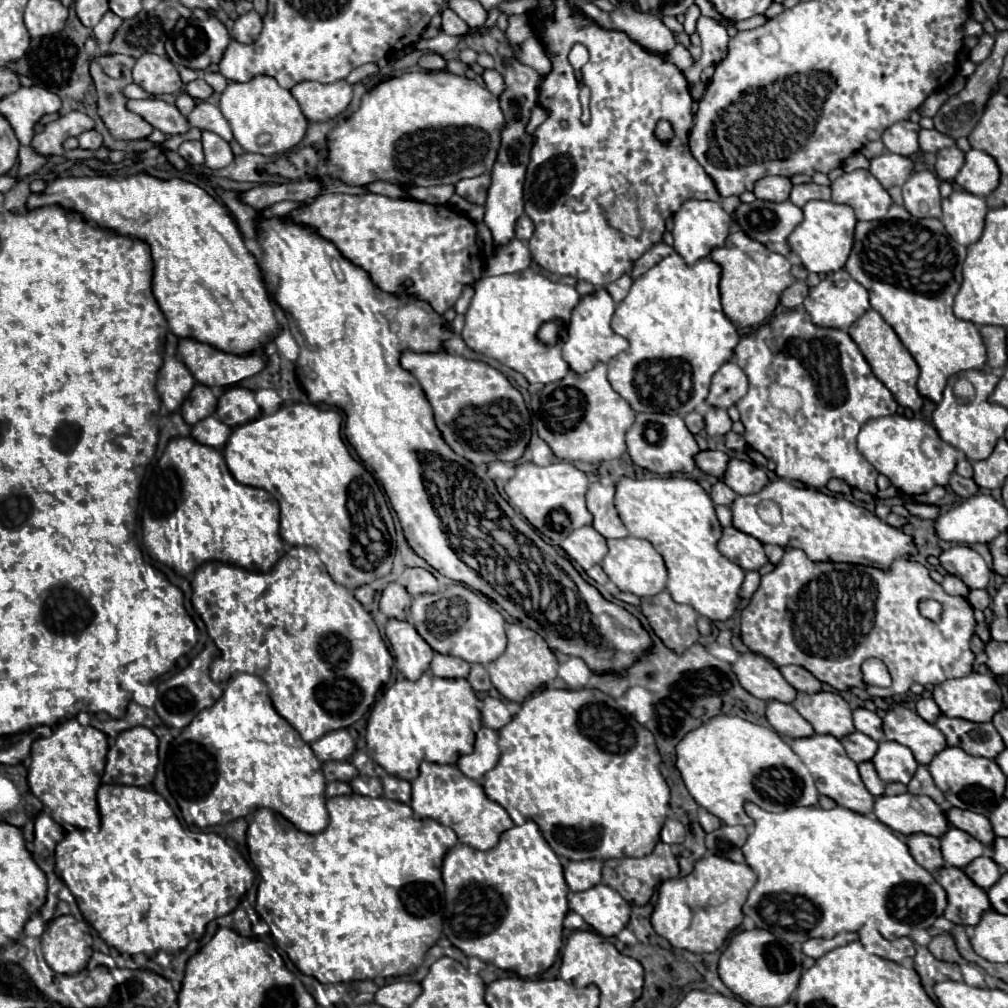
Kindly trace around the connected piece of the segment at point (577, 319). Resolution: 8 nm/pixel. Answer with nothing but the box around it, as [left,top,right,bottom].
[562,289,628,373]

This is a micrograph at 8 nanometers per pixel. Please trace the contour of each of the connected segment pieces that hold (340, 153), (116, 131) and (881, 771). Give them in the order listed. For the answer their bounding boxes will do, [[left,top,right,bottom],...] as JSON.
[[328,71,506,187],[90,53,154,141],[872,741,918,785]]

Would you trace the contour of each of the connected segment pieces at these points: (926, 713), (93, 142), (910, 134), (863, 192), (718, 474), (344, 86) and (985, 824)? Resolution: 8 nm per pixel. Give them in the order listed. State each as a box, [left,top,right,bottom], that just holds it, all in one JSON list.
[[916,697,940,723],[78,129,102,149],[882,121,920,155],[830,169,892,221],[696,451,730,481],[292,81,352,123],[946,807,994,849]]

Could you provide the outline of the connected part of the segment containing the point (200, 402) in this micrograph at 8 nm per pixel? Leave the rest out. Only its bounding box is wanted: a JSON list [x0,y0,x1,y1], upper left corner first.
[180,383,216,425]

